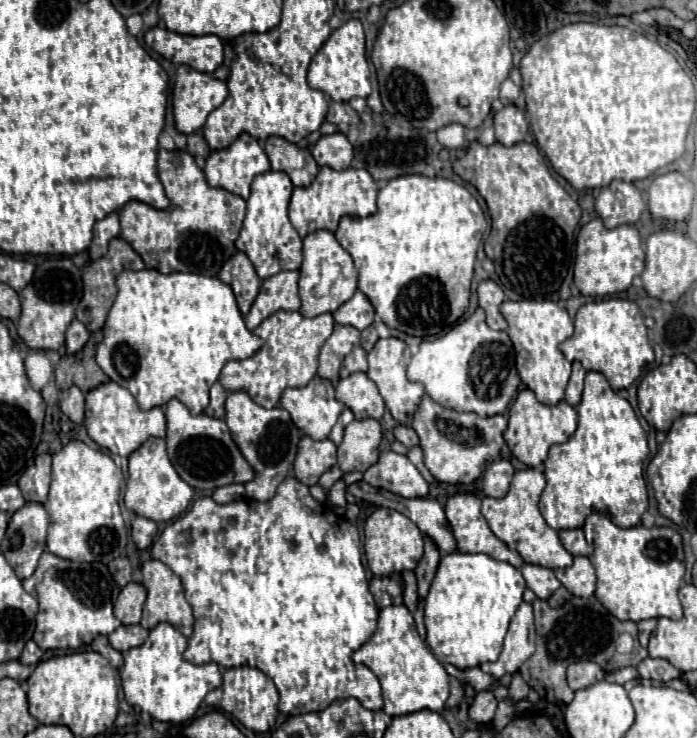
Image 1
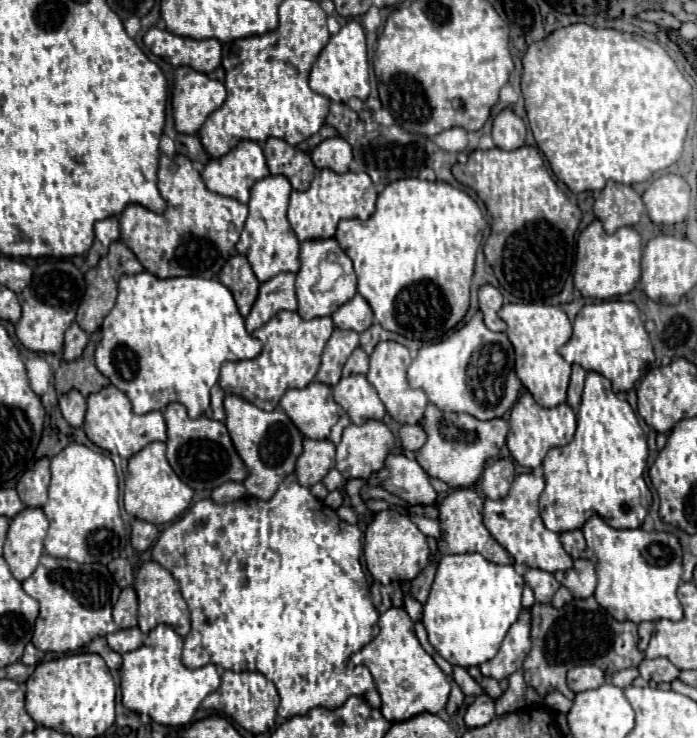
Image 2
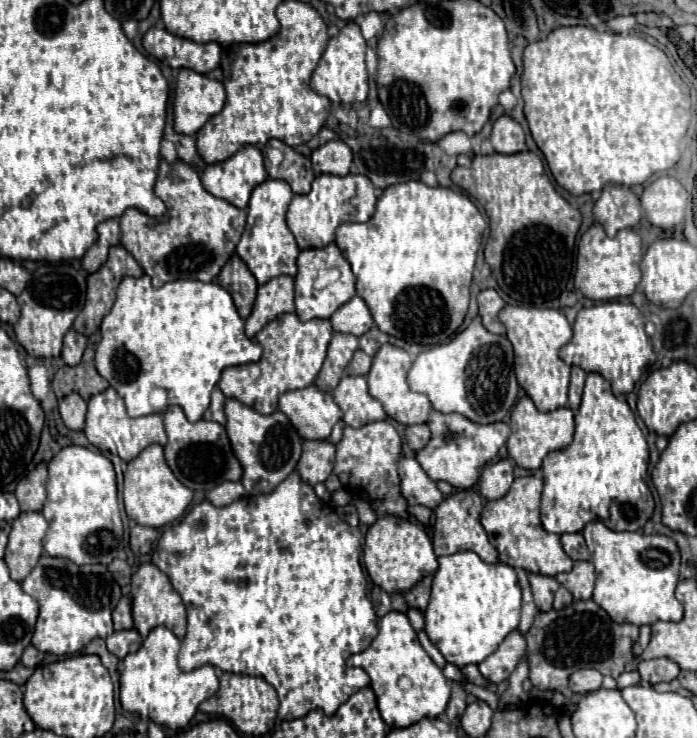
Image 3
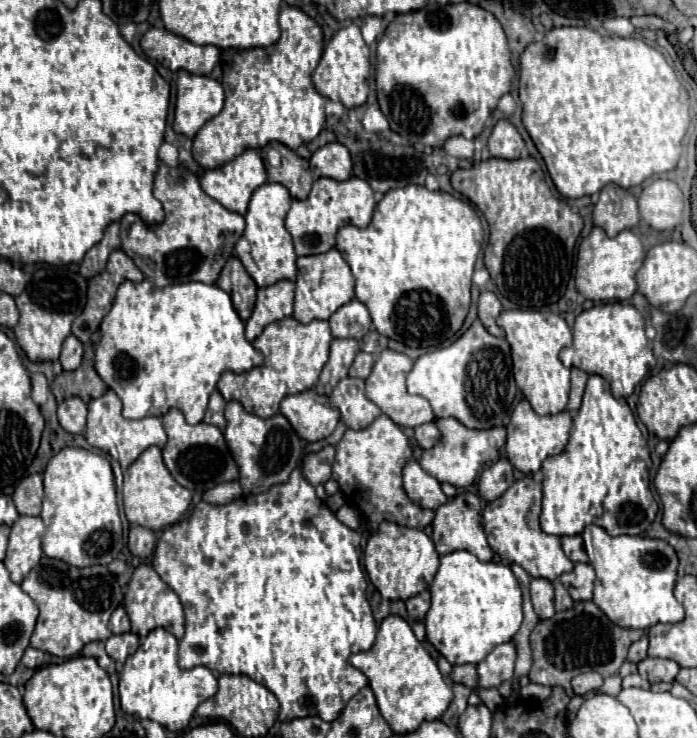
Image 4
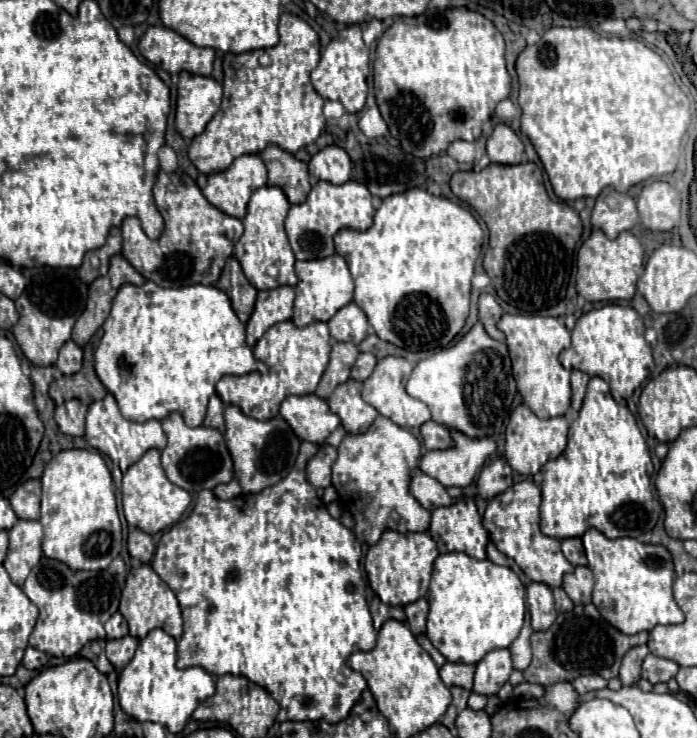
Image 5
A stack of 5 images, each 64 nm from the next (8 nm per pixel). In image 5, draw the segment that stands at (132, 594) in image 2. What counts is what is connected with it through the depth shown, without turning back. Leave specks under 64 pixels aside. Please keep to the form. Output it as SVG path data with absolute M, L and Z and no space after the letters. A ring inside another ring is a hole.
M116 612L110 620L108 620L108 624L106 624L106 638L108 640L114 640L114 638L120 638L120 636L126 636L128 634L128 624L126 624L126 620L124 620L124 616L120 614L120 612Z

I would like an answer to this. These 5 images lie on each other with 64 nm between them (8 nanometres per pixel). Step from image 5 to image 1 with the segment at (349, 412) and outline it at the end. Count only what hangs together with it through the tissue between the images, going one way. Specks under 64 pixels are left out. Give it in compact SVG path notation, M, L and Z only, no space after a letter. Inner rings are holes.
M354 372L348 378L340 380L336 386L336 398L348 406L358 420L380 420L384 414L384 400L366 372Z

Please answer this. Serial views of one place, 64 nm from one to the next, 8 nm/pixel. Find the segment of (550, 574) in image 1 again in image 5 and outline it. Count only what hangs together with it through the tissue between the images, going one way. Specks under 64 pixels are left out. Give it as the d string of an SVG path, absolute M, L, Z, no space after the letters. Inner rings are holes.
M530 582L528 586L528 606L532 614L532 628L550 628L552 622L556 620L556 610L554 610L554 598L550 586L542 582Z

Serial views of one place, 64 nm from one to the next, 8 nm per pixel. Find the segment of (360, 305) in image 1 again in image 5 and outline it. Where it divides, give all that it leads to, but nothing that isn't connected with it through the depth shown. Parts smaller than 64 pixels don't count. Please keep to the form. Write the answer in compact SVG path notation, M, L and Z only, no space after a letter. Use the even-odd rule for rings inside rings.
M354 302L346 304L344 308L340 308L330 318L328 326L330 326L330 336L336 342L360 344L368 336L368 332L370 332L370 324L368 324L366 314Z

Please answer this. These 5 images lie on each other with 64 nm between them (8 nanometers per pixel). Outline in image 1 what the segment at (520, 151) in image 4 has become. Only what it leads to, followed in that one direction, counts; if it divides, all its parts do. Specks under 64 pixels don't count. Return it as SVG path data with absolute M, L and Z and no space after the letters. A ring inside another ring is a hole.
M508 104L494 114L494 130L496 130L496 142L512 146L524 140L528 132L528 120L518 106Z

